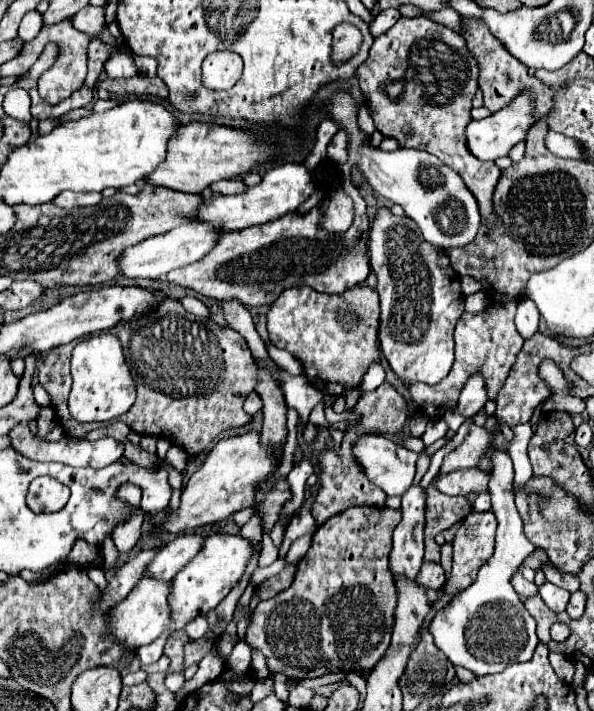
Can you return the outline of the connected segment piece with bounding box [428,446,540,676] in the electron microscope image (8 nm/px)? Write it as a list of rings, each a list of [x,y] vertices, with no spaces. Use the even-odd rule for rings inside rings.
[[[494,446],[490,496],[492,512],[498,518],[496,550],[478,572],[476,582],[462,590],[446,608],[442,608],[428,628],[434,636],[434,644],[446,654],[446,658],[456,666],[470,670],[474,676],[498,674],[514,662],[530,660],[540,642],[536,636],[536,620],[528,614],[510,582],[522,560],[536,550],[536,546],[522,532],[522,518],[514,506],[514,494],[510,494],[512,480],[514,468],[506,448]]]

